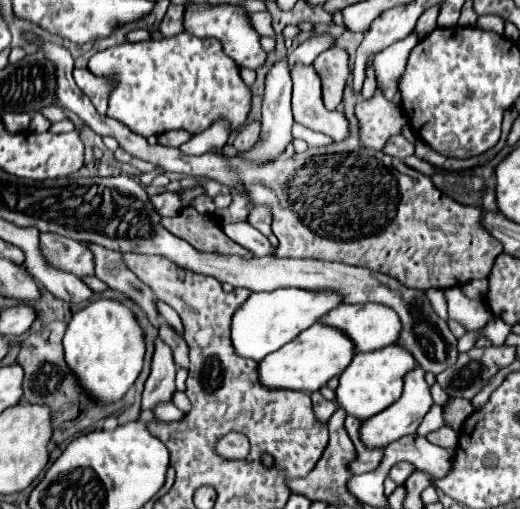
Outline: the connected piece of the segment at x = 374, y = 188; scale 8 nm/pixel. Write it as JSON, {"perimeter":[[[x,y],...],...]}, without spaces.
{"perimeter":[[[24,32],[24,40],[38,46],[38,50],[52,62],[54,74],[56,74],[58,106],[62,106],[66,112],[74,112],[76,116],[80,116],[96,134],[116,138],[120,148],[124,148],[130,156],[152,162],[154,166],[162,168],[164,172],[182,172],[182,174],[190,174],[190,176],[212,178],[226,186],[244,182],[254,204],[264,204],[264,202],[270,204],[272,214],[274,214],[272,232],[276,234],[276,238],[280,242],[276,256],[314,258],[314,260],[364,266],[364,268],[370,268],[376,272],[384,272],[408,288],[444,290],[444,288],[452,288],[452,286],[462,286],[476,278],[486,278],[488,270],[492,268],[494,258],[502,252],[500,242],[496,242],[496,238],[492,238],[482,228],[482,224],[480,224],[482,212],[476,206],[464,206],[464,204],[452,200],[450,196],[446,196],[444,192],[434,188],[434,184],[428,176],[408,168],[402,160],[398,160],[394,156],[386,156],[382,150],[360,148],[360,150],[344,152],[344,154],[324,154],[324,156],[308,156],[308,158],[292,158],[292,160],[278,158],[276,162],[258,166],[258,164],[250,164],[242,158],[222,158],[222,156],[216,156],[214,152],[206,152],[202,156],[188,156],[172,146],[162,146],[162,144],[150,146],[144,136],[134,134],[122,122],[108,118],[108,116],[100,116],[94,110],[92,102],[84,96],[84,92],[76,86],[76,82],[72,78],[74,60],[64,46],[58,46],[54,42],[44,42],[34,32]]]}

